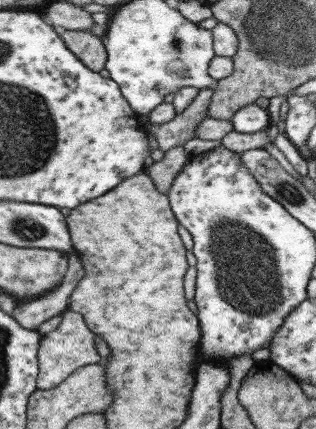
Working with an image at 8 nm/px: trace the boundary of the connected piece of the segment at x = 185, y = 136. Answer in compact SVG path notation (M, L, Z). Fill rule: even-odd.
M199 89L193 101L180 114L175 114L171 121L157 125L149 121L142 124L145 131L156 140L158 149L150 152L149 156L153 163L160 161L163 152L173 146L180 146L188 143L194 137L195 126L207 117L207 106L209 105L213 89Z

